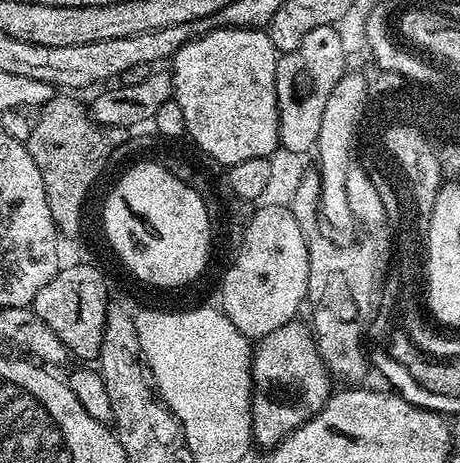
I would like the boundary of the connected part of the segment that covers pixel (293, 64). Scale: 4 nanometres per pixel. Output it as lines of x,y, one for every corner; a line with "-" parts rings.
335,26
325,28
313,28
293,52
278,55
279,63
275,73
275,87
277,88
277,106
279,108
279,145
291,152
306,155
307,149
314,147
319,140
321,132
321,116
325,116
325,104
329,100
329,92
337,88
337,80
348,73
349,53
345,50

